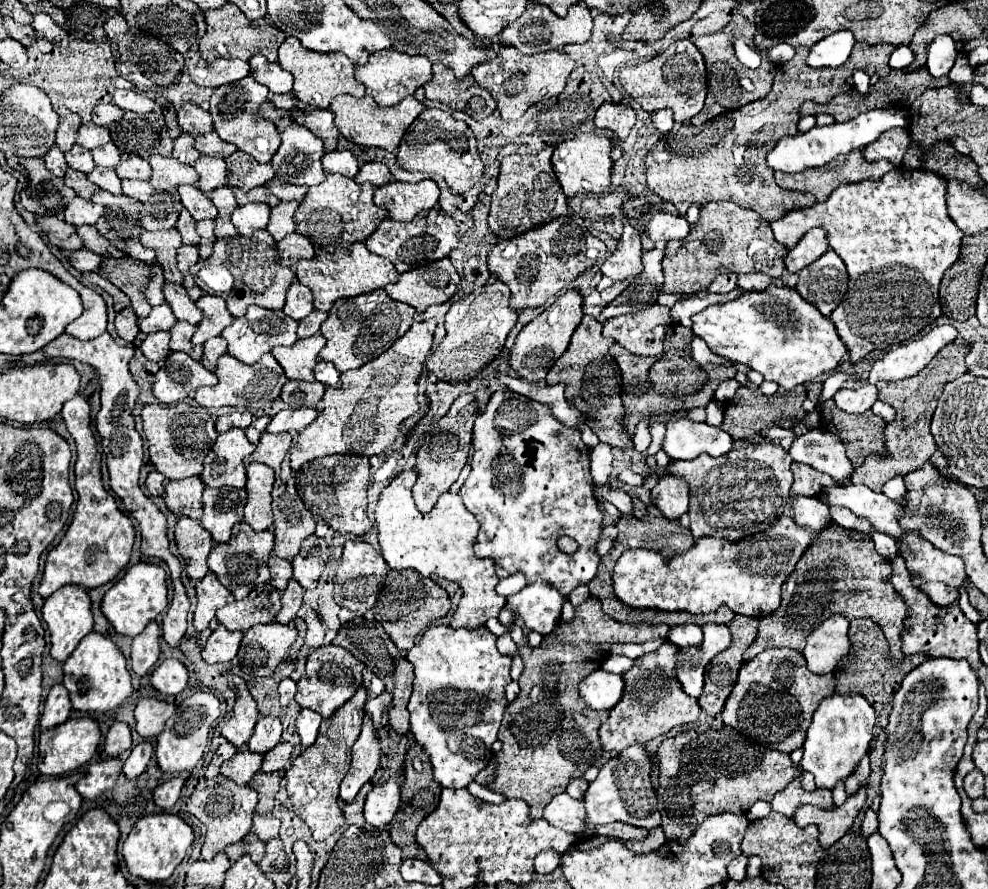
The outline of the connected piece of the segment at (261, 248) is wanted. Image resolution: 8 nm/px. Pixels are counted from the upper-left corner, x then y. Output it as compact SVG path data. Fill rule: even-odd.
M266 229L256 231L250 239L246 237L216 239L212 255L206 261L200 261L194 269L198 269L200 265L226 265L234 275L232 291L222 293L232 317L242 317L250 305L258 305L264 309L282 309L286 303L286 291L294 279L294 273L278 263L276 241L268 235Z

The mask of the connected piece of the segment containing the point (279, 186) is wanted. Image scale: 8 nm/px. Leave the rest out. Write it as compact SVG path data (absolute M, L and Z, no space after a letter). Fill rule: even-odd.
M272 179L270 183L266 183L270 193L274 193L280 201L302 201L308 187L298 187L298 185L284 185L278 179Z

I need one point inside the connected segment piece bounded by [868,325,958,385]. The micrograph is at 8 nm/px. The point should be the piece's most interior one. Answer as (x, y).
(907, 360)

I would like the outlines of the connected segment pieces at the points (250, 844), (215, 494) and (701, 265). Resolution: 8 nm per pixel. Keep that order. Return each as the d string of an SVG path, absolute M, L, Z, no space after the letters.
M250 831L242 841L238 841L236 845L230 845L224 849L224 853L228 855L230 861L236 861L238 857L242 857L244 853L248 853L254 863L258 863L262 857L264 857L264 843Z
M204 487L204 515L200 525L210 531L216 543L226 543L230 539L230 529L242 521L242 509L246 505L244 489L212 489Z
M708 203L700 207L700 219L690 227L690 235L680 241L670 241L662 259L664 287L662 293L672 295L694 295L704 291L714 277L722 273L752 273L760 271L770 277L784 273L784 257L788 249L780 245L770 229L756 211L742 209L734 203Z

